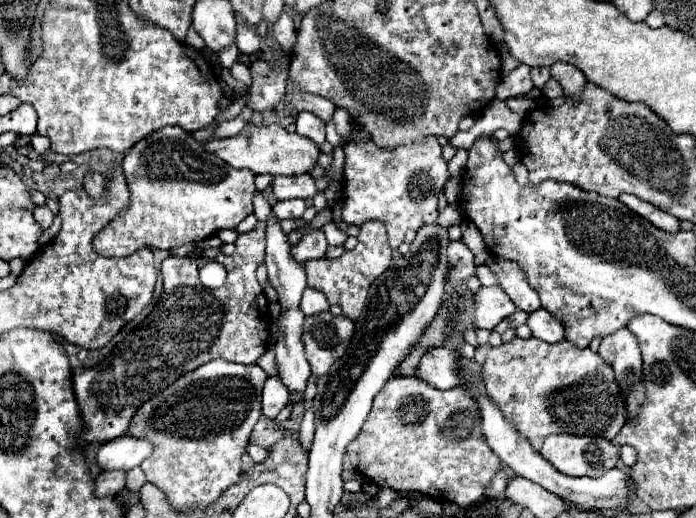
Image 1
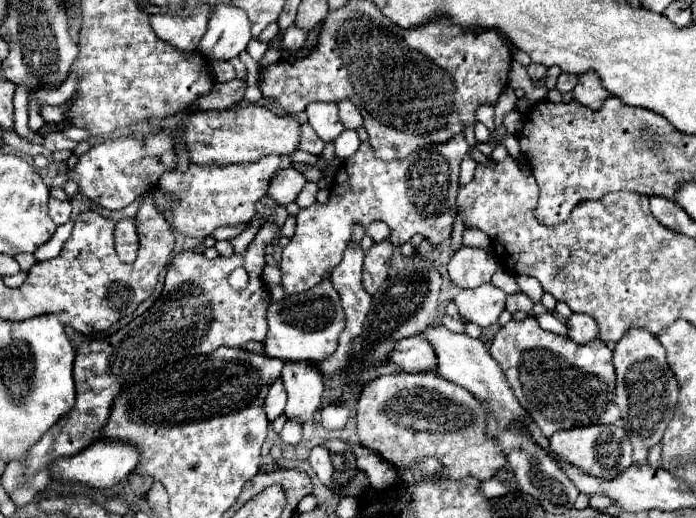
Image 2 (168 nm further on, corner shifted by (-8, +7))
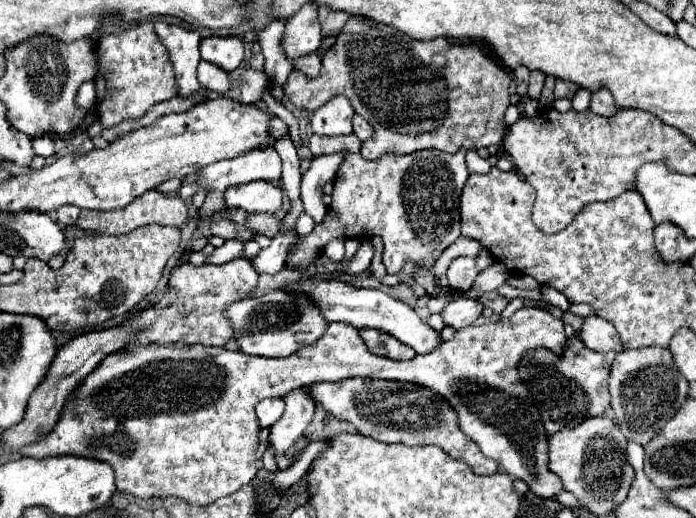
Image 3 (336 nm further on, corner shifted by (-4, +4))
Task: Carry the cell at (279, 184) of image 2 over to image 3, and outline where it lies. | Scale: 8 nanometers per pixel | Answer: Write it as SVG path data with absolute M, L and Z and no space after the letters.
M256 180L242 186L230 186L226 190L226 204L232 210L242 208L246 212L274 214L282 208L282 188L266 180Z

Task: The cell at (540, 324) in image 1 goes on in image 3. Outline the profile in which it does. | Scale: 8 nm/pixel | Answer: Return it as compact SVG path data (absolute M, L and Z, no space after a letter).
M586 316L584 324L578 332L578 338L582 340L582 344L590 350L596 352L622 352L622 344L618 340L618 334L614 332L614 326L606 320L602 320L600 316Z

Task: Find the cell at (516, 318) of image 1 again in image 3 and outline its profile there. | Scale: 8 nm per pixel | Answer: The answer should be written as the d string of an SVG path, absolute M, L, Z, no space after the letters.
M486 292L486 294L482 294L478 300L480 300L480 302L482 302L486 308L494 310L494 314L500 314L500 312L506 308L506 304L510 302L508 298L500 296L498 292Z

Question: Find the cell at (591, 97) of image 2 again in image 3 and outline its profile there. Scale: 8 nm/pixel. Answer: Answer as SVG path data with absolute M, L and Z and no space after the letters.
M600 88L596 92L592 92L592 100L590 100L590 112L600 114L600 116L612 116L616 112L616 104L614 98L610 96L610 92L606 88Z

